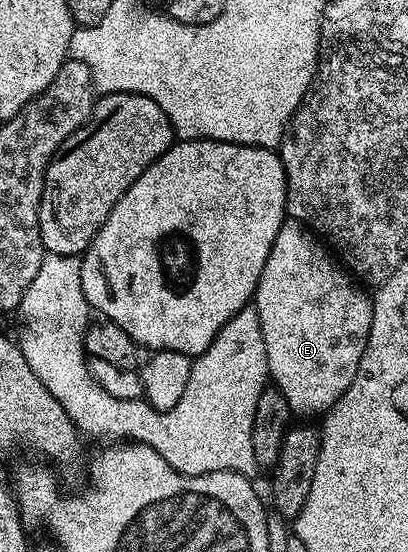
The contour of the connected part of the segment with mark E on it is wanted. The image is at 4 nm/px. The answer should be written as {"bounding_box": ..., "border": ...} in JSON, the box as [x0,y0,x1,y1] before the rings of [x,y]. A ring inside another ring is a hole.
{"bounding_box":[254,217,372,417],"border":[[[291,217],[285,218],[283,225],[278,229],[278,237],[274,237],[274,245],[270,249],[270,257],[266,257],[266,265],[262,269],[262,277],[258,281],[254,296],[254,306],[260,318],[261,335],[263,341],[265,341],[266,361],[268,362],[268,374],[271,382],[274,384],[276,390],[282,393],[282,397],[286,397],[288,408],[297,416],[304,415],[300,417],[312,417],[308,415],[323,416],[338,401],[338,397],[342,397],[342,393],[346,389],[350,389],[350,381],[354,381],[354,373],[358,373],[358,365],[362,361],[362,353],[366,349],[368,338],[370,337],[372,299],[369,292],[367,295],[364,292],[367,290],[333,258],[330,251],[330,256],[328,256],[327,250],[329,251],[329,248],[313,234],[307,225],[299,223]]]}

